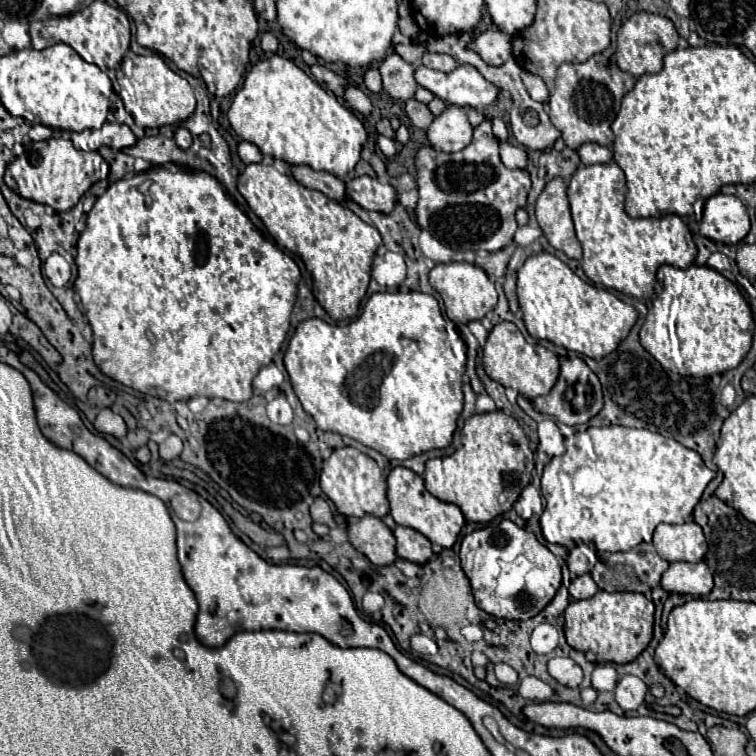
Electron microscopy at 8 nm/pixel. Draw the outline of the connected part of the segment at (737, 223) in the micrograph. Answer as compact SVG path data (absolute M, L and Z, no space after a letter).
M717 193L703 207L699 233L711 241L735 245L749 233L749 213L735 195Z

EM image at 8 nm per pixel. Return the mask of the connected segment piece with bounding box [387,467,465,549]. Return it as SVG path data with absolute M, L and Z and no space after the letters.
M395 467L389 477L387 477L387 497L391 503L391 517L395 519L397 525L403 527L411 527L419 533L423 533L431 543L437 543L445 549L451 549L459 537L461 527L465 525L465 517L461 513L461 509L457 505L439 501L437 497L433 497L425 485L423 479L413 473L407 467Z

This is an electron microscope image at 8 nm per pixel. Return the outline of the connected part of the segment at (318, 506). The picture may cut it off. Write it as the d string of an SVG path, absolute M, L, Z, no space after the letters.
M315 499L315 503L311 505L311 517L315 523L325 523L327 527L335 529L337 523L335 523L335 517L333 517L333 511L329 507L329 503L325 499Z

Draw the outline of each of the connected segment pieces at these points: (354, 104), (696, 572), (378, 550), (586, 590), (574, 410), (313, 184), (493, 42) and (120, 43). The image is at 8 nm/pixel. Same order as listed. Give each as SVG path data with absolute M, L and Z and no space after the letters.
M347 87L347 91L345 91L345 101L349 103L349 107L353 109L353 111L357 111L357 113L361 113L361 115L371 115L371 111L373 111L373 105L371 105L371 101L369 101L369 97L363 93L363 91L359 91L357 87Z
M677 561L677 563L671 563L669 569L663 573L661 587L667 593L705 597L713 589L713 577L705 561L699 561L699 563Z
M365 515L347 523L347 537L351 545L363 553L373 565L389 565L397 559L395 537L391 529L373 515Z
M587 573L587 575L581 575L581 577L575 577L569 585L569 593L573 599L589 599L593 597L595 593L599 591L599 587L595 585L593 577Z
M565 357L565 359L561 359L559 379L553 385L553 389L543 397L535 397L531 403L533 403L535 411L551 415L551 417L557 417L557 421L561 421L565 425L587 423L603 407L601 383L599 383L599 377L587 367L587 363L581 357Z
M299 165L299 167L293 167L293 177L301 185L321 191L323 195L327 195L333 201L343 201L345 199L345 183L339 177L331 175L331 173L313 171L311 167Z
M489 29L481 35L477 35L469 43L469 49L473 49L487 65L493 65L493 67L499 67L507 59L511 59L509 35L501 33L499 29Z
M93 1L89 7L65 15L65 17L49 17L43 21L33 21L29 25L29 37L33 49L45 49L55 43L65 43L73 47L87 63L95 63L103 71L115 69L123 55L129 51L129 19L119 9L107 5L105 1Z

